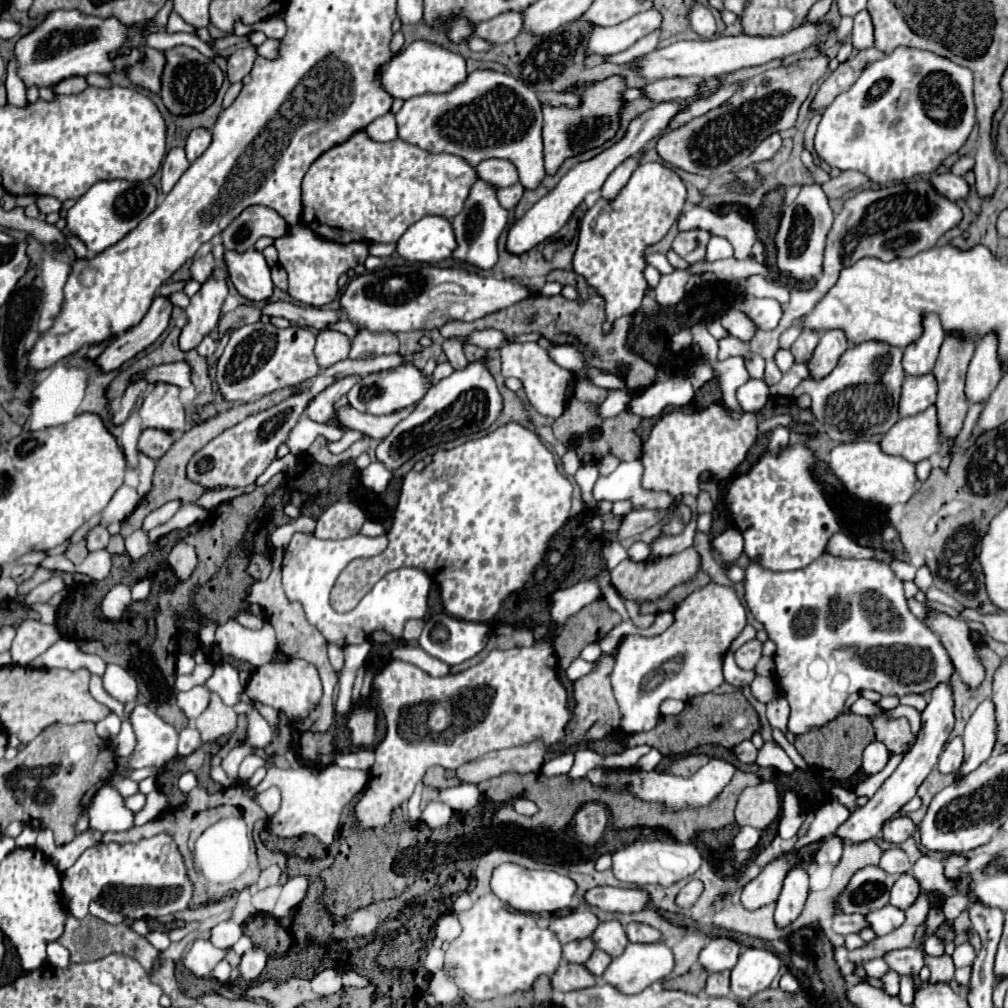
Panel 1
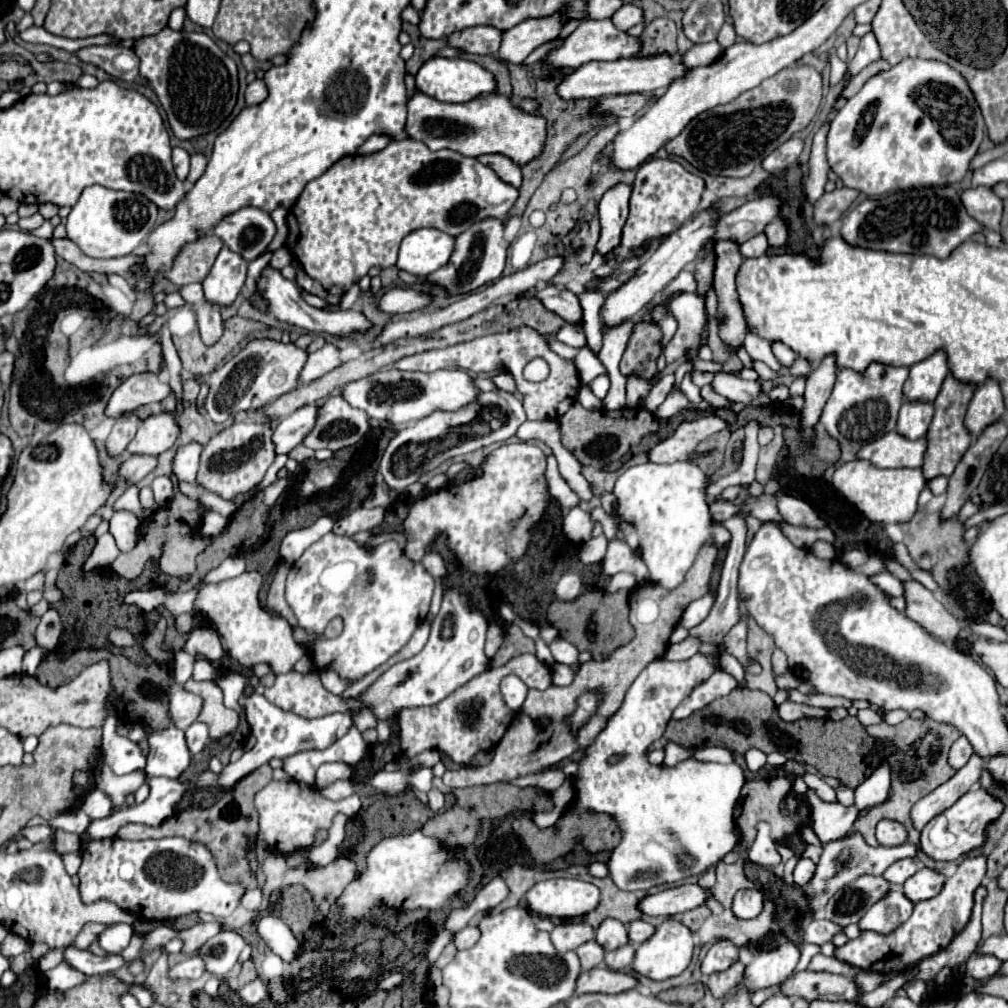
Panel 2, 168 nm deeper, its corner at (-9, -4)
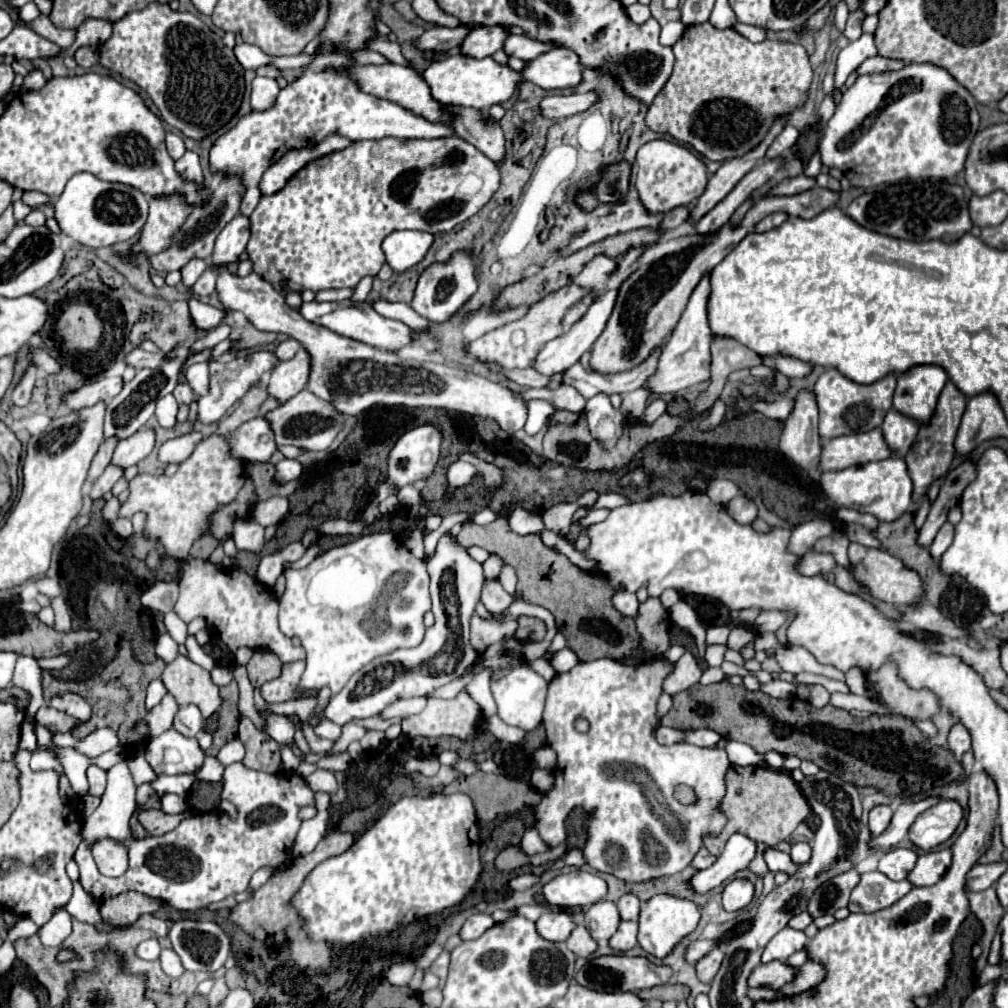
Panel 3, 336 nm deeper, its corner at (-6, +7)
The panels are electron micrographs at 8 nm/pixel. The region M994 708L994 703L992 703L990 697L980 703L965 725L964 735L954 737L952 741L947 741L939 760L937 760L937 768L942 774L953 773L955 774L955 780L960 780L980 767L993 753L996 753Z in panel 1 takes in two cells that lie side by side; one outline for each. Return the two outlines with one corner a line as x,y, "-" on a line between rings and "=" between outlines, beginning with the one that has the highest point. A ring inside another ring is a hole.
989,697
980,703
965,725
963,738
964,758
962,766
955,774
955,780
972,773
980,767
993,753
995,748
995,711
994,703
=
961,736
954,737
952,741
947,741
944,746
939,760
937,760
937,768
942,774
956,774
956,771
962,766
963,758
963,738

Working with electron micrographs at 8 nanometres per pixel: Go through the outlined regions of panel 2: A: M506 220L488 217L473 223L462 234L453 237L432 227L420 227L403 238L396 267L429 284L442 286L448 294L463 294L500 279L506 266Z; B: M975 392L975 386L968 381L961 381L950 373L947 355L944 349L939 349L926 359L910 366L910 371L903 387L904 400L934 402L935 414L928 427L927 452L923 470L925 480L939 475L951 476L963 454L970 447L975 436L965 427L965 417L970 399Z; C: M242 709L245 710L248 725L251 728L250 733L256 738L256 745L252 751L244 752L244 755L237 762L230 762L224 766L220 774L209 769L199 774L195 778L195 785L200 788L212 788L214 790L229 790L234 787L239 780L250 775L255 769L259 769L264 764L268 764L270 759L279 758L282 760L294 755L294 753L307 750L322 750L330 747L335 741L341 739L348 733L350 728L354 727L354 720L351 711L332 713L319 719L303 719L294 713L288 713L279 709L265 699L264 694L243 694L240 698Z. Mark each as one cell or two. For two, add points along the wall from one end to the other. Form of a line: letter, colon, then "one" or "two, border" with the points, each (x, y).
A: two, border (456, 238), (454, 240), (454, 249), (447, 262), (421, 279)
B: two, border (949, 371), (944, 376), (934, 401)
C: one

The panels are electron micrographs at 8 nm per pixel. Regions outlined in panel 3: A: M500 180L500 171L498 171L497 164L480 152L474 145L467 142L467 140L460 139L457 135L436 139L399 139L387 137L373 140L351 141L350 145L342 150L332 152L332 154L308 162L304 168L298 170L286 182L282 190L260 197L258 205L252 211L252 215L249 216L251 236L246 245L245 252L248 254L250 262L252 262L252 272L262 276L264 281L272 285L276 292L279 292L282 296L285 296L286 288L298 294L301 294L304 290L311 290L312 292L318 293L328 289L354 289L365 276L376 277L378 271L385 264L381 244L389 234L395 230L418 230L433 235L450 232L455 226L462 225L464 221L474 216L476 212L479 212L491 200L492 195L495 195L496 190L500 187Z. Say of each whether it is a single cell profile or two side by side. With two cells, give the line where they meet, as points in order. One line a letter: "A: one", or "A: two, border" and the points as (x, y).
A: one

